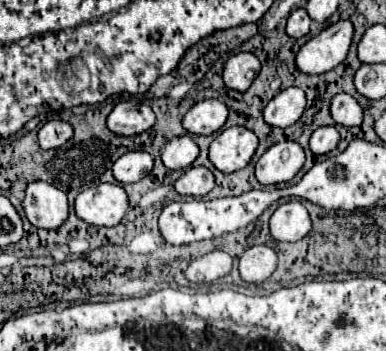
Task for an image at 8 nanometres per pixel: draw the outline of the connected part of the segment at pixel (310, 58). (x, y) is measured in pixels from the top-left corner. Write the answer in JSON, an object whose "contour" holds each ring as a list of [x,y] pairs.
{"contour":[[[339,20],[327,26],[321,34],[307,40],[295,58],[299,72],[303,74],[323,74],[337,64],[341,64],[349,52],[353,38],[353,28],[349,20]]]}

